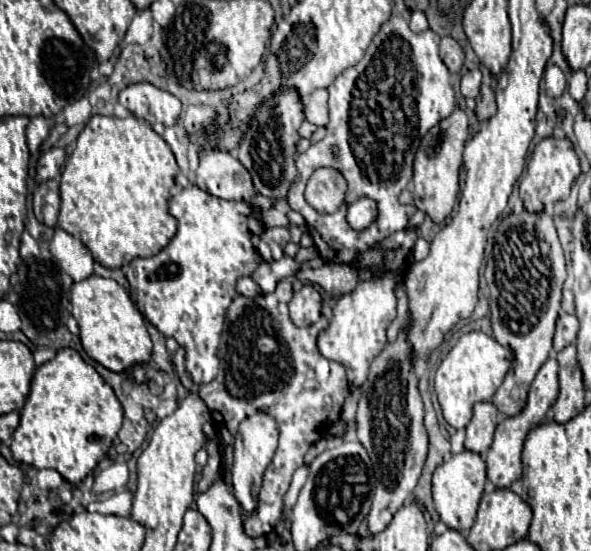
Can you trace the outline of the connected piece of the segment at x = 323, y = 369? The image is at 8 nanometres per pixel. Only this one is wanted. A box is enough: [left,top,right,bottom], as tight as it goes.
[174,277,350,535]

